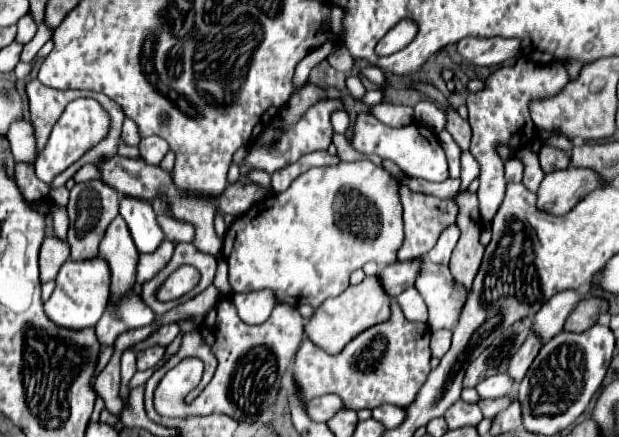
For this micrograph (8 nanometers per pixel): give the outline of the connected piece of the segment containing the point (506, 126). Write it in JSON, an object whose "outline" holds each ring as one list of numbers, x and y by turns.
{"outline":[[525,58,517,60,515,66,499,68,489,80,485,90,479,94,469,94,467,108,469,108,469,124,473,128,473,140,471,140,471,154,481,164,481,176,479,176,479,210,485,224,491,224,497,208,503,202,505,196,505,176,503,176,503,160,497,156,495,146,507,144,509,148,517,150,525,146,529,140,535,138,537,128,533,120,529,118,529,102,533,98,545,98,557,94,565,84,569,82,569,76,565,72,563,64,547,64,539,66]]}

